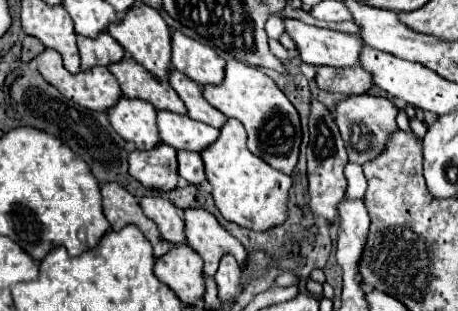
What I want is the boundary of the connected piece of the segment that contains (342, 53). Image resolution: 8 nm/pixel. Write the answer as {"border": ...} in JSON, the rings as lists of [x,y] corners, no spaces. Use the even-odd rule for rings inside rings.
{"border":[[[283,18],[285,34],[297,44],[299,58],[307,64],[327,64],[333,68],[355,66],[363,40],[357,34],[341,34],[327,28],[303,24],[295,18]]]}

